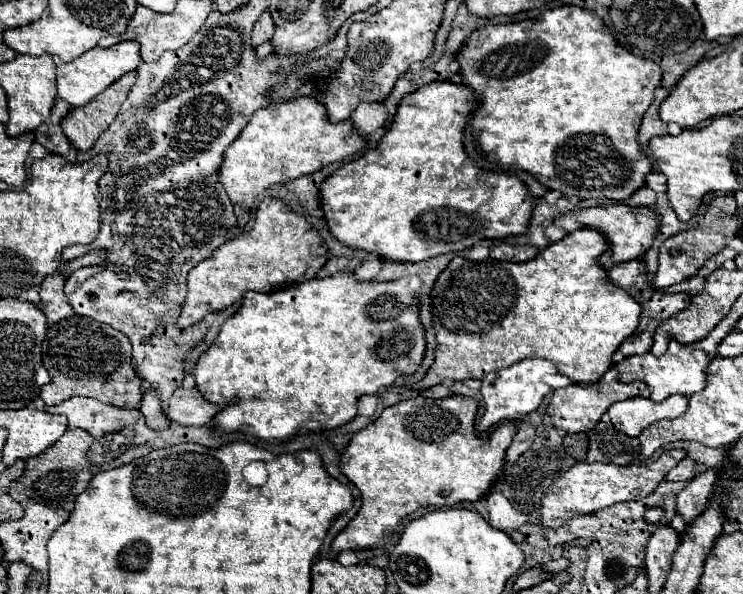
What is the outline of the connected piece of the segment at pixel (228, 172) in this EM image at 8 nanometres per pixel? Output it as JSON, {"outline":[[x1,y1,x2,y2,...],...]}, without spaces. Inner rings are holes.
{"outline":[[311,96,295,98,277,108,261,108,225,150,219,182,227,190,235,216,249,216,255,198,273,184,287,184,305,174,313,174,333,162,341,162,365,148,365,140,355,132,351,120,329,124,323,106]]}

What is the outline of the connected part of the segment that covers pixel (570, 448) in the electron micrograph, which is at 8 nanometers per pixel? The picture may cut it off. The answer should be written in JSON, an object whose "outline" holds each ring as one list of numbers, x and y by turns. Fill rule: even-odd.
{"outline":[[567,434,563,440,565,452,571,454,575,460,585,460,587,454,587,434]]}

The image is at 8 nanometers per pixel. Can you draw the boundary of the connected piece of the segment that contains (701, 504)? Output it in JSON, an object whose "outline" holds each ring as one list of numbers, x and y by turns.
{"outline":[[713,468,697,474,679,494,677,494,677,512,683,514,685,524,693,522,697,514,703,512,707,506,707,500,713,492,713,486,717,482,717,474]]}

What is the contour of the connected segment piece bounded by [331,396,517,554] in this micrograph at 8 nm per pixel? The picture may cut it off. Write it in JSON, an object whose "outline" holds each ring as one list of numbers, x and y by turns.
{"outline":[[417,396,385,408,375,422,355,432,341,454,339,470,359,488,363,506,347,528,337,534,331,550,339,554,343,550,375,548,393,534,407,514,419,508,449,508,483,498,503,472,505,450,517,426,505,422,495,428,491,438,481,440,473,426,475,414,475,398,447,396,433,400]]}

